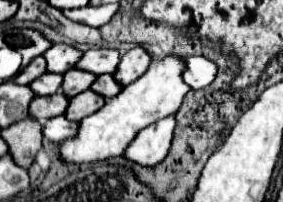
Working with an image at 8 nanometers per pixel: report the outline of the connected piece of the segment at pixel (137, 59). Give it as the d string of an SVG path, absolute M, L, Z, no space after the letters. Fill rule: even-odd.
M135 46L125 56L121 56L121 62L117 66L115 78L123 86L127 86L133 80L137 80L141 74L145 74L149 64L151 64L151 56L147 56L147 50L143 50L141 46Z

